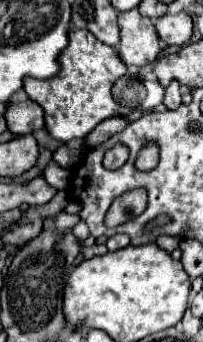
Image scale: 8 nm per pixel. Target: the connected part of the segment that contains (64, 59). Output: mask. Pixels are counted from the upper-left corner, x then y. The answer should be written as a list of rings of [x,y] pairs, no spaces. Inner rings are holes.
[[[71,30],[69,46],[59,56],[59,64],[61,70],[57,76],[47,80],[27,78],[27,82],[23,82],[29,98],[45,110],[45,128],[55,140],[63,144],[83,140],[99,122],[123,116],[123,112],[113,110],[111,88],[115,80],[125,74],[125,64],[111,46],[103,46],[89,30]]]

